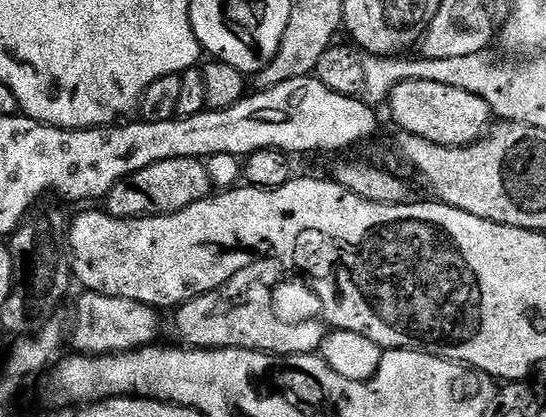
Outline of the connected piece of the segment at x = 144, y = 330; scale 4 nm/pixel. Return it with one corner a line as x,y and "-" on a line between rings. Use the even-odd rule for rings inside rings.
82,294
77,303
77,312
73,315
73,348
82,355
118,355
124,351
138,351
141,347
151,347
161,335
162,312
156,307
127,297
107,297
106,295

